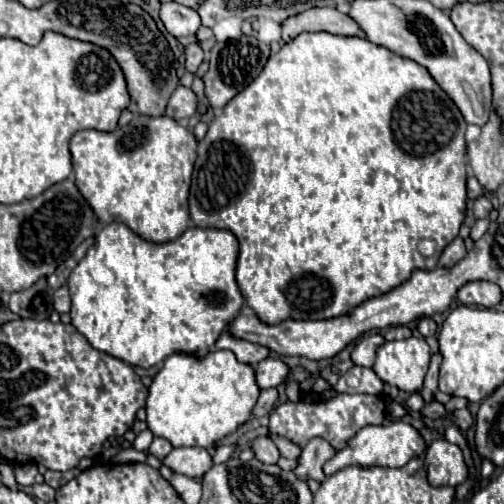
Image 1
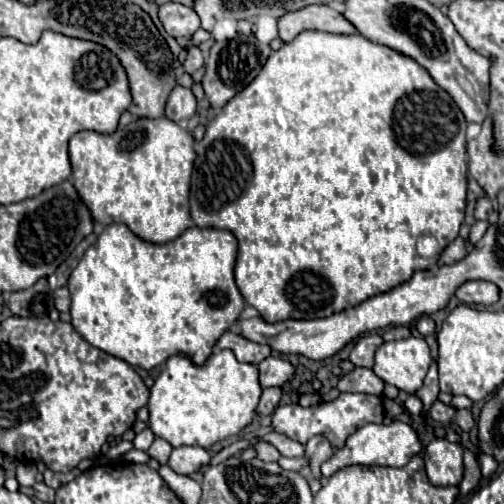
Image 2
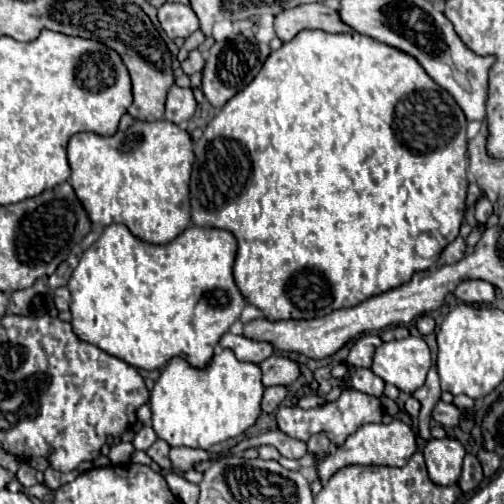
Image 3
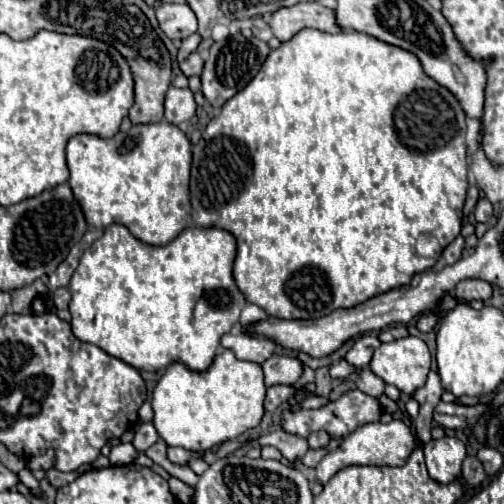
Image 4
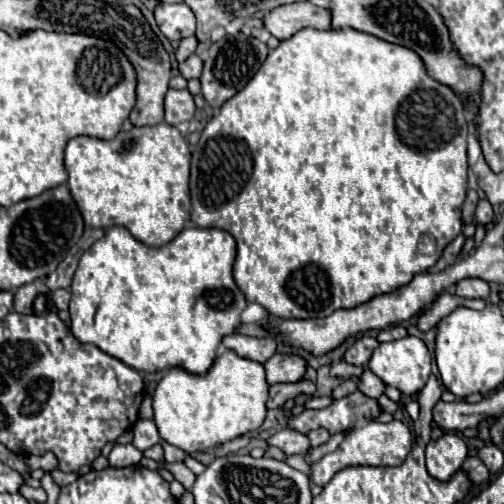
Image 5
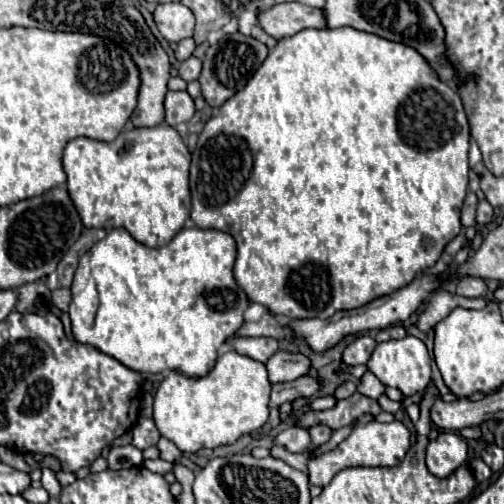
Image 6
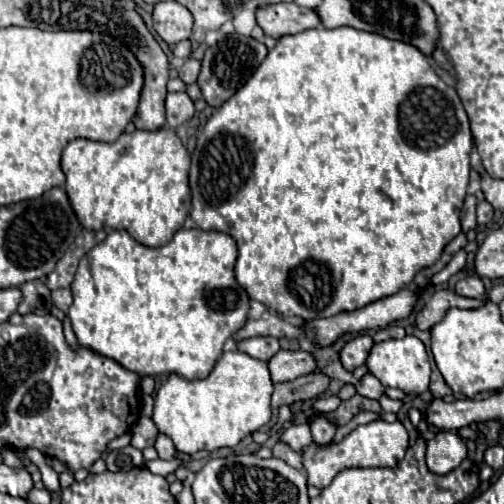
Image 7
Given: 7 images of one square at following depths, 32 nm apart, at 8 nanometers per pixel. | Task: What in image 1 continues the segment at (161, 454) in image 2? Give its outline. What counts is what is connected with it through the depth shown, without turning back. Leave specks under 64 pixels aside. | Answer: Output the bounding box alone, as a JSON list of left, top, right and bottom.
[148,438,172,458]

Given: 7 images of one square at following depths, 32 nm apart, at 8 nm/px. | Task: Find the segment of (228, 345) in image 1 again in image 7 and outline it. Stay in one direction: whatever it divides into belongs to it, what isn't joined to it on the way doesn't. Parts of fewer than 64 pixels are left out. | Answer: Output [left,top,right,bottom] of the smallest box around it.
[236,338,280,362]

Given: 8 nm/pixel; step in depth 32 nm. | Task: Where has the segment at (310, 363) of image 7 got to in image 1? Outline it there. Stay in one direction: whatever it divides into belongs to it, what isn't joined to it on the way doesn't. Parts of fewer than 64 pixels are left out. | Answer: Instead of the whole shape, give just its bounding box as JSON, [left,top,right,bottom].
[256,358,288,390]

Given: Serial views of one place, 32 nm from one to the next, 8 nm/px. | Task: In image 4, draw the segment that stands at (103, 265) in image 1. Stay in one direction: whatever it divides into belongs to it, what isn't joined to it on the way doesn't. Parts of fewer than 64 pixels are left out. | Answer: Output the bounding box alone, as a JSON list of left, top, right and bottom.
[72,224,246,372]

